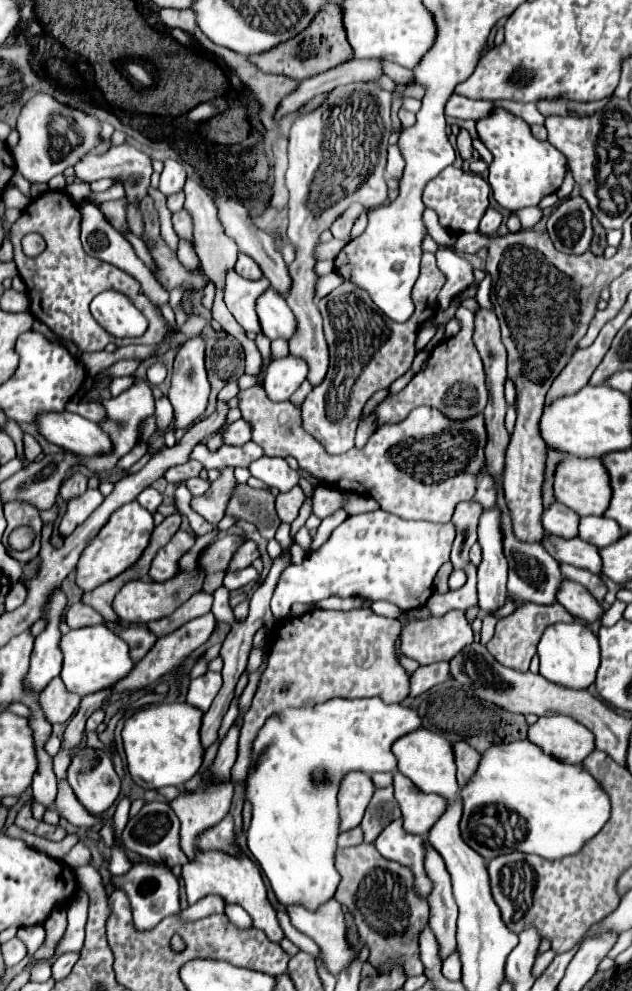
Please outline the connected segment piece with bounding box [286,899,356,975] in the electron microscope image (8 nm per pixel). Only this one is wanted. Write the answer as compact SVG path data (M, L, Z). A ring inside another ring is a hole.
M336 899L314 911L304 909L304 905L288 905L286 911L292 925L320 945L322 959L330 973L338 975L356 957L356 951L346 941L344 913Z

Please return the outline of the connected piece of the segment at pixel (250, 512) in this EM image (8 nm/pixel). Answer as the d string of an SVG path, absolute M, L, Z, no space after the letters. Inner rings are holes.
M238 485L238 489L234 491L234 497L228 503L226 513L238 519L246 519L254 525L260 525L260 535L270 541L280 525L280 519L274 509L274 499L276 497L270 491Z

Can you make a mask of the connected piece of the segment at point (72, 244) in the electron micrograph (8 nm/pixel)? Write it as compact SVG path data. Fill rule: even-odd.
M46 191L36 197L24 211L22 217L12 225L12 245L14 245L14 261L18 265L18 273L26 283L26 291L30 297L30 309L36 319L46 323L56 335L62 339L74 341L82 351L100 351L108 343L116 347L127 345L152 345L160 343L166 335L166 321L158 307L150 303L150 299L142 293L140 283L110 263L88 257L80 242L80 212L72 197L66 191ZM26 233L38 233L46 239L46 249L36 257L26 257L20 249L20 239ZM102 291L120 291L126 293L134 305L146 315L150 327L142 337L136 339L118 339L106 333L90 313L90 301Z

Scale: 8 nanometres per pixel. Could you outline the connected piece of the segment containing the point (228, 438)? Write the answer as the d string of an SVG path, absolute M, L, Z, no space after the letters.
M238 419L238 421L230 423L226 433L224 433L224 441L228 445L244 445L250 437L252 437L252 427L244 419Z

